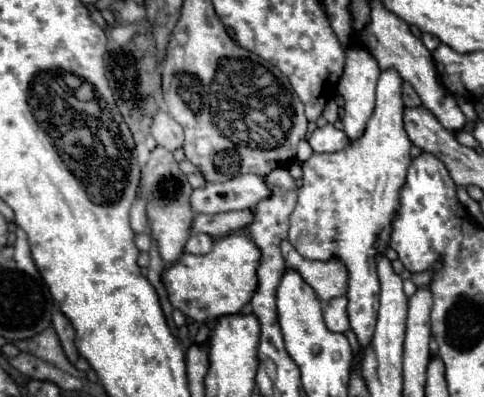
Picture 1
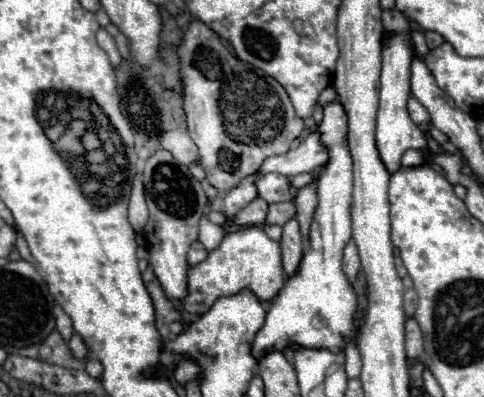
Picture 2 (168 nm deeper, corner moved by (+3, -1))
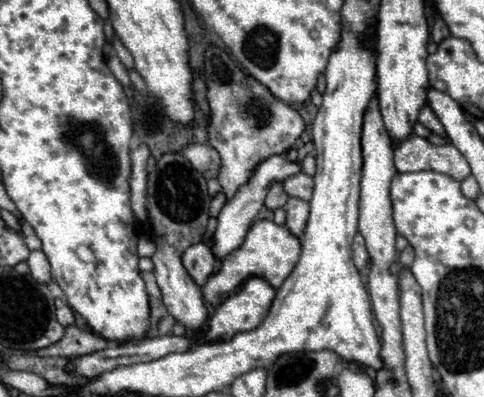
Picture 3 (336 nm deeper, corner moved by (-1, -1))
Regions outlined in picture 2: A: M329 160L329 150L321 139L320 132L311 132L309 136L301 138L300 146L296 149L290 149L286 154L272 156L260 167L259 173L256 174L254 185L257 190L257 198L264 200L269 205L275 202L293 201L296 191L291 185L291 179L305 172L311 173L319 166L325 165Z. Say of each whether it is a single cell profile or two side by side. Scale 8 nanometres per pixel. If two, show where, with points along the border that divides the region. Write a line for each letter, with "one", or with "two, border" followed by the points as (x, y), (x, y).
A: two, border (258, 173), (273, 171), (286, 175), (290, 179)

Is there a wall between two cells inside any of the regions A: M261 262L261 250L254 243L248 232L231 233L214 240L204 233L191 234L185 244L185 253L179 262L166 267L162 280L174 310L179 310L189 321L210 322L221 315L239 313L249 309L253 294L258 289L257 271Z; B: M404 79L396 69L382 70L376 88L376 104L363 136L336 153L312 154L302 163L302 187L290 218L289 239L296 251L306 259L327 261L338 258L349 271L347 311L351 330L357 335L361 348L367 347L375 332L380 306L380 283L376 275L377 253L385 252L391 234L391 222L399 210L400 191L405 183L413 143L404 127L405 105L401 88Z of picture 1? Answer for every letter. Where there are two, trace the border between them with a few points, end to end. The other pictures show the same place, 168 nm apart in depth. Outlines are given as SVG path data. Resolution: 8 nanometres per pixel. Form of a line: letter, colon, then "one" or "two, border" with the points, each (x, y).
A: two, border (214, 240), (209, 252), (204, 254), (185, 253)
B: one

